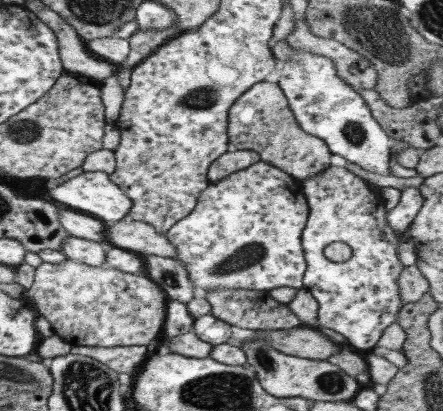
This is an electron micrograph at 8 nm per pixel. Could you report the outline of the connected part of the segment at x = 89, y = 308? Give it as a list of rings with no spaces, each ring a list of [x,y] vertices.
[[[66,259],[59,264],[41,263],[36,268],[33,284],[25,290],[29,300],[69,346],[147,346],[163,331],[167,296],[148,276],[129,274],[109,266],[89,266]]]

